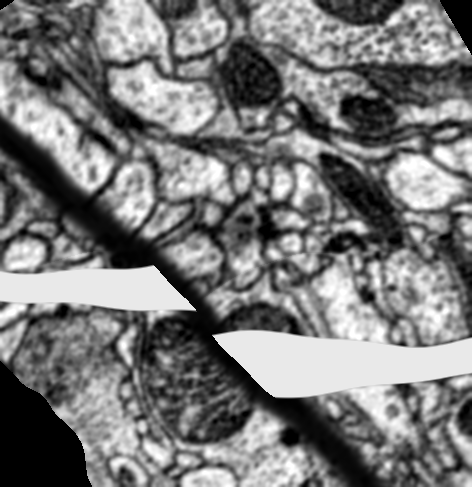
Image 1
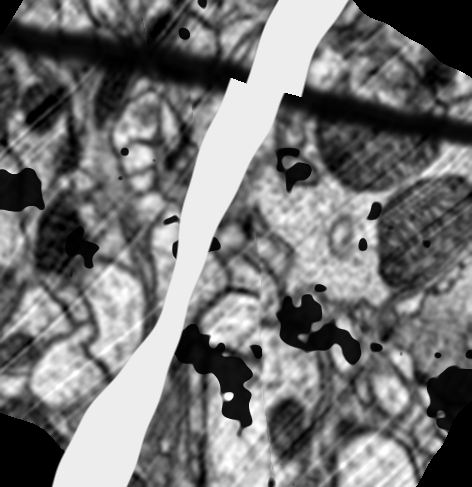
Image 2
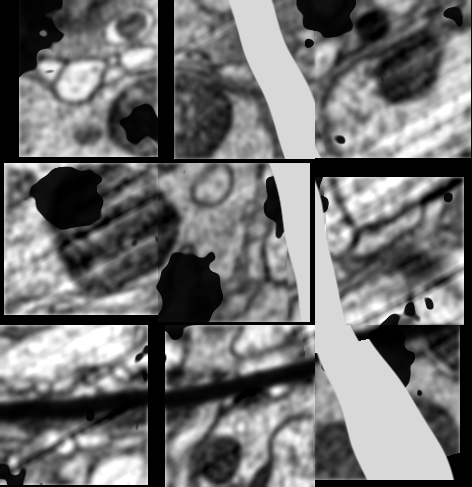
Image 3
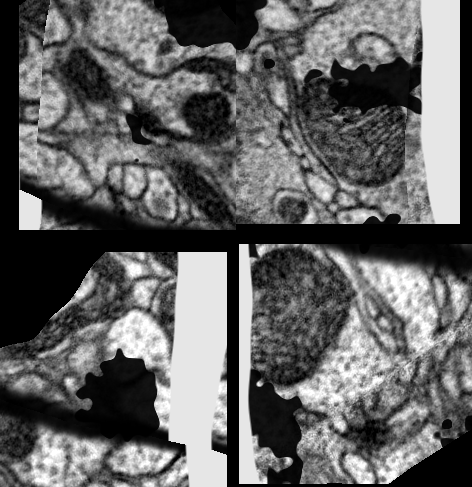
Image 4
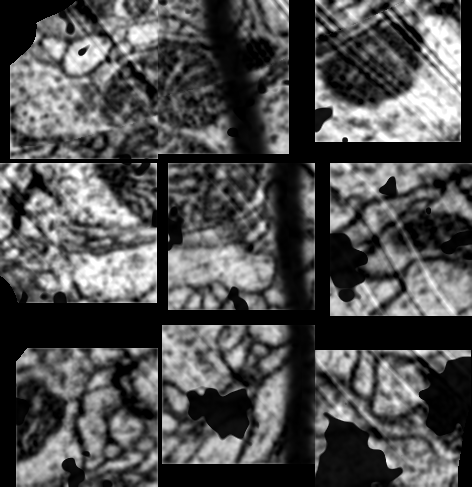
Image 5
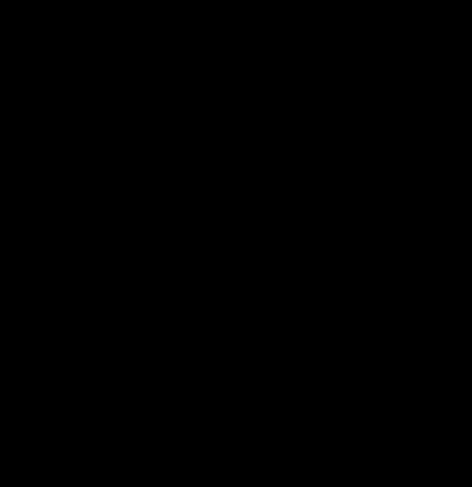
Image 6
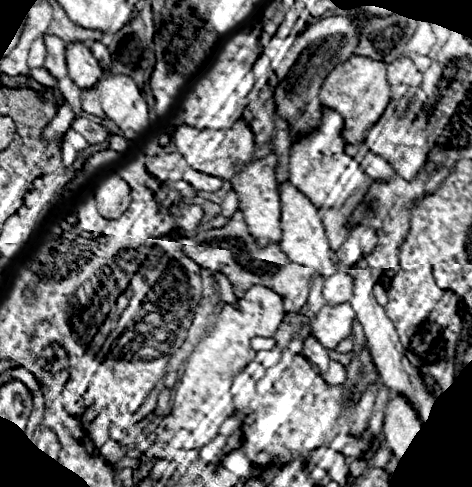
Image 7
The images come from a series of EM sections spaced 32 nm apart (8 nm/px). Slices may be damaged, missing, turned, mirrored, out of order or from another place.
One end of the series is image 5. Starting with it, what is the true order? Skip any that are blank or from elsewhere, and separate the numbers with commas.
5, 7, 3, 4, 2, 1

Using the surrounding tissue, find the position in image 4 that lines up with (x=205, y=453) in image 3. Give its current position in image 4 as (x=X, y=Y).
(x=209, y=132)

